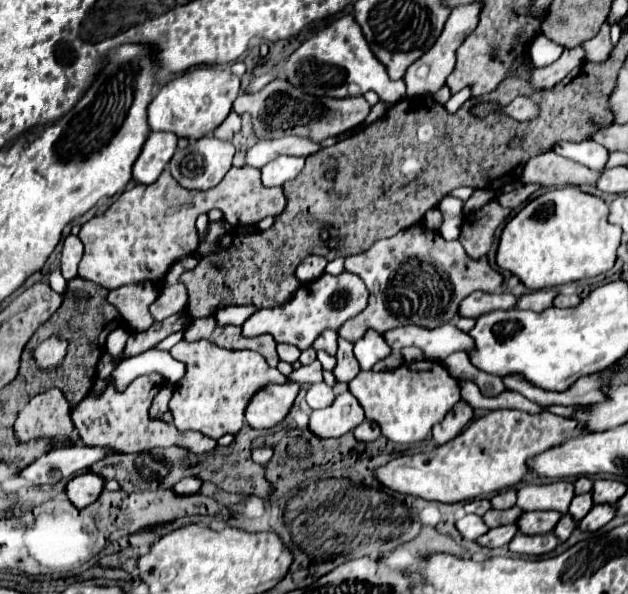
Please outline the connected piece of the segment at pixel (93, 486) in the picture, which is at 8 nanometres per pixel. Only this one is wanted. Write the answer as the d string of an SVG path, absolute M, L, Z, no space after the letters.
M79 474L75 478L71 478L65 486L65 494L69 498L69 502L77 508L85 508L91 502L95 502L99 498L103 490L103 478L95 476L95 474Z

